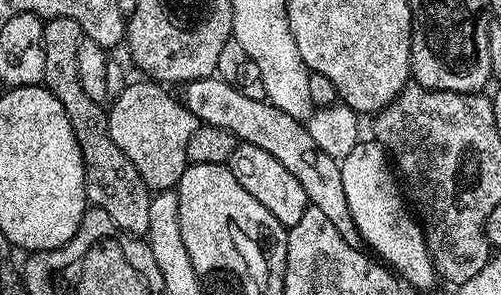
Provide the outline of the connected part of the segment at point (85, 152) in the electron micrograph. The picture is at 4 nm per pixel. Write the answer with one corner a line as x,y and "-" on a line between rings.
56,16
54,20
44,21
43,30
43,70
44,87
49,89
63,106
67,118
71,122
71,130
75,130
75,142
79,142
79,150
85,167
85,199
94,208
107,210
111,214
111,222
124,232
138,238
144,237
149,230
149,197
150,188
145,185
139,170
115,146
109,133
109,113
105,104
95,102
83,90
83,82
79,82
79,46
85,40
85,31
75,22
75,18

